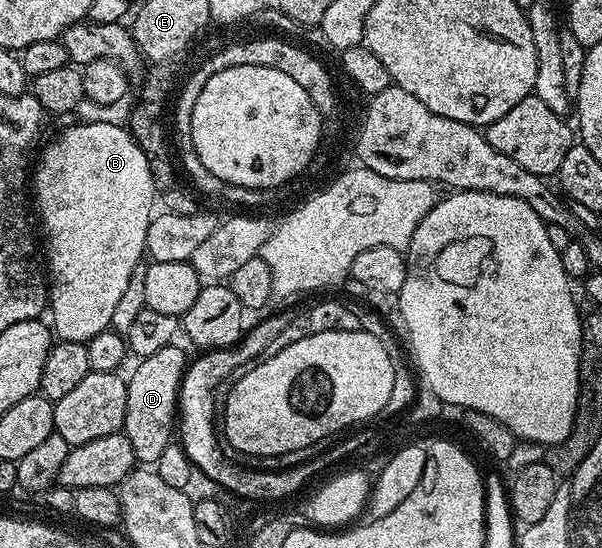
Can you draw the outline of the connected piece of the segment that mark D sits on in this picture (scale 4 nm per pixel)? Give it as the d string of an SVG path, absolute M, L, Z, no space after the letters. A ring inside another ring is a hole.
M175 344L160 348L160 352L141 359L137 363L138 367L128 374L128 408L124 412L122 430L128 440L132 440L132 452L139 463L157 464L164 448L168 448L175 437L178 393L188 365L188 357L180 346Z

